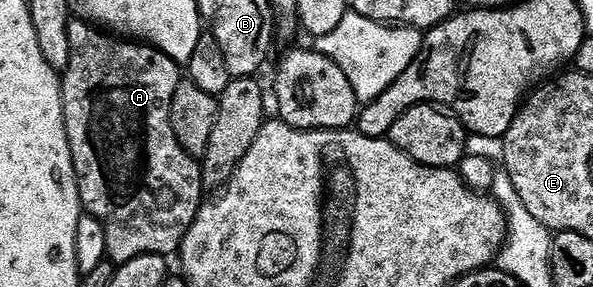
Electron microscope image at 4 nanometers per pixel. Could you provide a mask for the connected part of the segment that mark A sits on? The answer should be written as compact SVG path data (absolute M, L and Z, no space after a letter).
M73 19L69 22L69 42L72 45L73 55L70 58L68 69L64 72L61 81L61 101L65 104L67 111L67 135L71 143L73 152L73 166L77 169L79 184L81 187L81 204L86 214L99 218L102 223L109 222L113 217L127 217L129 223L122 237L109 237L108 260L114 261L114 266L127 264L129 260L145 254L176 254L181 248L183 239L187 231L197 222L197 213L203 208L203 190L201 188L201 168L198 158L188 153L180 145L179 139L172 127L170 113L172 111L173 96L176 95L176 89L183 80L181 74L182 66L173 61L163 51L153 48L152 45L144 43L134 43L129 39L118 39L92 24L86 23L81 19Z

